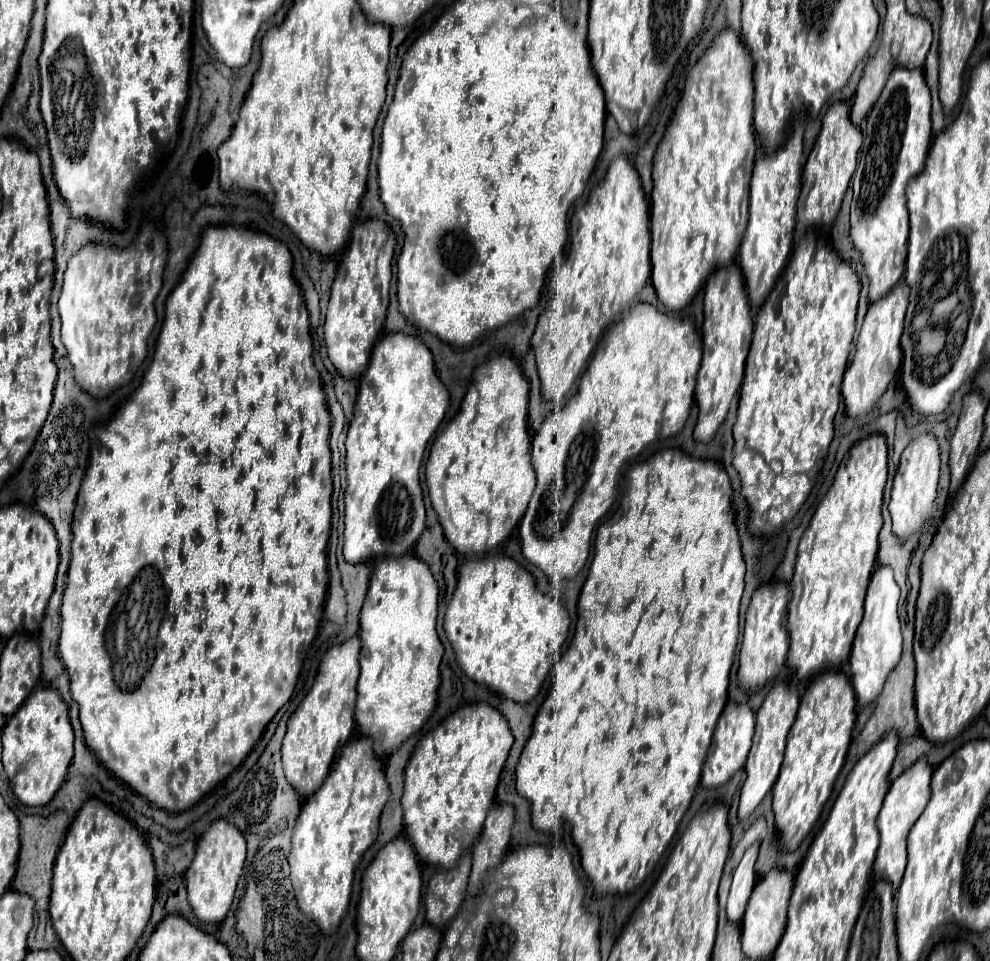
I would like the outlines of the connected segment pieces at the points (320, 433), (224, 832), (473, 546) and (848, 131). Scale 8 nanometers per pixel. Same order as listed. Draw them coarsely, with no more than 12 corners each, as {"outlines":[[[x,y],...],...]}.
{"outlines":[[[208,228],[90,432],[86,744],[168,812],[290,700],[330,412],[287,245]],[[216,820],[186,872],[202,922],[222,922],[246,858],[234,824]],[[494,356],[430,450],[462,556],[496,550],[536,486],[528,380]],[[850,104],[828,108],[796,216],[830,230],[858,166]]]}

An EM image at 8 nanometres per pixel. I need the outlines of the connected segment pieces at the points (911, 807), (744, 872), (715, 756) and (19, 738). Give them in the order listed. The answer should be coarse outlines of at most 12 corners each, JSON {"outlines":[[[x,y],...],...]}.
{"outlines":[[[926,758],[890,786],[874,880],[900,886],[906,838],[930,800]],[[760,842],[746,850],[734,872],[728,908],[730,922],[742,920],[758,876]],[[726,704],[702,770],[704,788],[722,786],[752,746],[748,704]],[[36,688],[6,722],[2,764],[26,806],[48,804],[74,756],[68,708]]]}

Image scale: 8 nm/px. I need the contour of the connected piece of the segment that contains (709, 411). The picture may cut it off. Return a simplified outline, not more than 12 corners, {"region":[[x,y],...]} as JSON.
{"region":[[740,266],[704,294],[696,442],[710,442],[744,380],[754,322]]}

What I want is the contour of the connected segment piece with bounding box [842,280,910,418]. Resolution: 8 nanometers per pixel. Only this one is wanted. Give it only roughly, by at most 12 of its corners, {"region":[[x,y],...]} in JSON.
{"region":[[910,288],[870,304],[846,370],[846,414],[866,416],[902,362]]}

